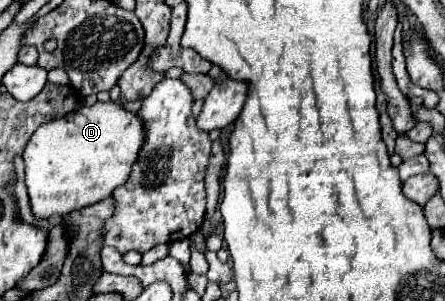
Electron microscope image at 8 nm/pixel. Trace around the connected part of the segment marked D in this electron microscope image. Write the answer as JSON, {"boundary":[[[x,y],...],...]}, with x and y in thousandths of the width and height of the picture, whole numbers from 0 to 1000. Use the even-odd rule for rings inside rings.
{"boundary":[[[216,339],[211,352],[184,352],[175,372],[157,372],[130,399],[94,412],[72,445],[49,512],[58,545],[54,605],[76,724],[112,731],[126,718],[148,718],[153,704],[247,658],[252,631],[288,598],[310,498],[319,492],[319,472],[324,472],[319,399],[301,372],[279,365],[265,339],[238,339],[238,346]]]}

